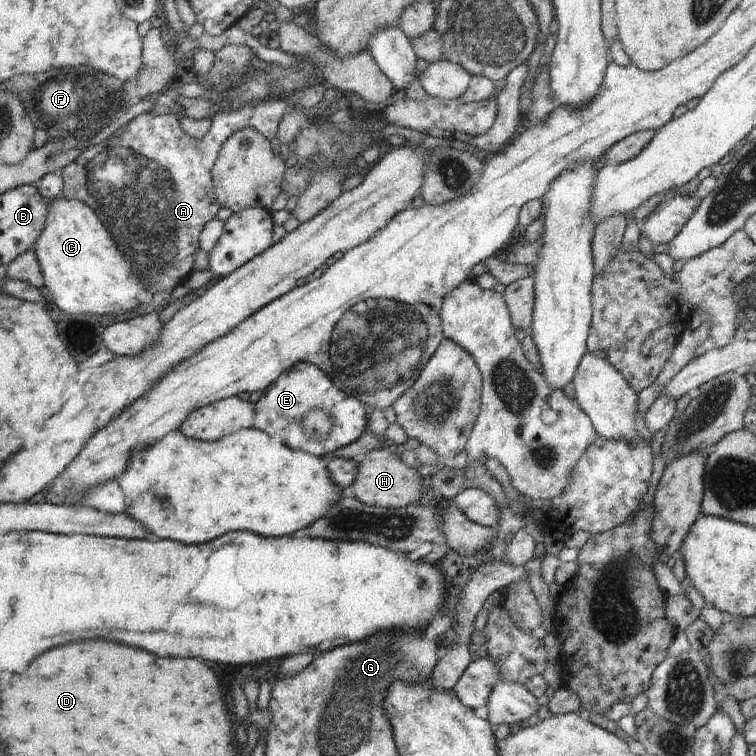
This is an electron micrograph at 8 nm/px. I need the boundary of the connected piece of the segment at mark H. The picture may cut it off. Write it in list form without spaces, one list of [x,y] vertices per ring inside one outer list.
[[[380,448],[368,452],[364,460],[356,464],[356,480],[349,493],[360,503],[386,509],[398,509],[429,499],[422,496],[422,478],[416,469],[410,468],[401,460],[399,450]]]

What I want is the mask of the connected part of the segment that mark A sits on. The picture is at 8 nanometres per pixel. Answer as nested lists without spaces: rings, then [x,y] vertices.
[[[272,99],[248,104],[230,112],[216,112],[211,118],[210,130],[200,140],[189,136],[176,116],[140,114],[118,128],[107,140],[85,149],[60,172],[64,181],[62,196],[84,202],[98,216],[102,226],[116,242],[116,248],[120,250],[124,260],[132,262],[134,274],[138,280],[142,280],[144,290],[148,290],[152,296],[161,291],[172,292],[178,285],[186,283],[194,271],[201,230],[208,222],[217,219],[221,209],[214,194],[212,168],[224,142],[242,128],[254,128],[271,141],[276,137],[280,120],[297,109],[297,106],[286,104],[284,100]]]

